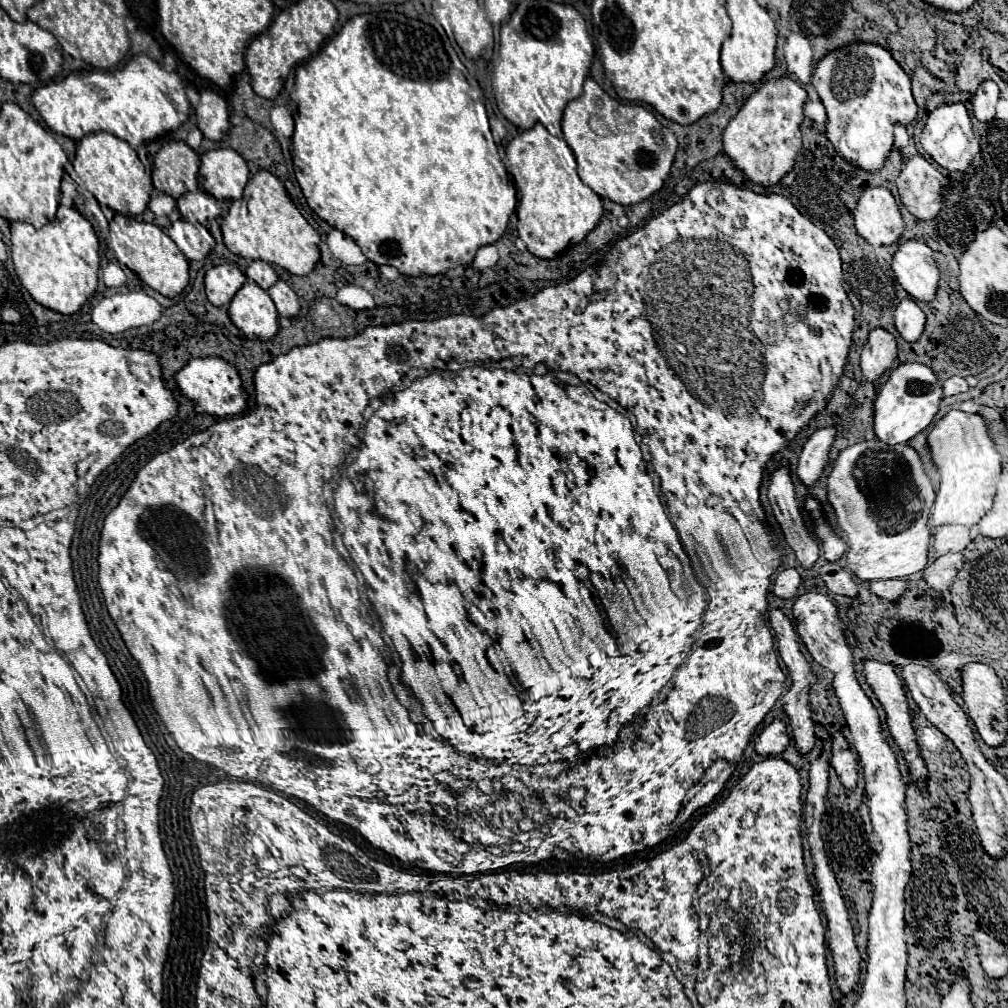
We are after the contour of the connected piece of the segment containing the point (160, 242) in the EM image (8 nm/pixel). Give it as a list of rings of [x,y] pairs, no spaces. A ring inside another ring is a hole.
[[[115,214],[109,228],[111,228],[107,238],[109,250],[123,266],[135,272],[147,286],[151,286],[153,290],[157,290],[167,298],[175,298],[185,290],[185,286],[189,284],[189,262],[185,254],[177,248],[177,244],[161,228],[123,214]]]

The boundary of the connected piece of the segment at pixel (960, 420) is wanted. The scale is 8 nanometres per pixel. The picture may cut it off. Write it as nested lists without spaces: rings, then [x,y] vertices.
[[[951,410],[941,420],[937,420],[927,436],[927,442],[933,462],[941,474],[941,488],[935,491],[935,502],[927,516],[927,528],[931,532],[927,552],[928,566],[939,557],[933,552],[933,534],[939,526],[973,526],[991,510],[997,480],[1001,474],[1001,454],[995,450],[983,418],[979,414],[965,414],[959,410]]]

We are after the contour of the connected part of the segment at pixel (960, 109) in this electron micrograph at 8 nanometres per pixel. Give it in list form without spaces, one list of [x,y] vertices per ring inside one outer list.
[[[963,102],[941,104],[933,112],[929,112],[929,118],[921,134],[921,146],[939,166],[947,170],[965,170],[971,164],[973,156],[979,152],[979,142],[973,134],[971,120]]]

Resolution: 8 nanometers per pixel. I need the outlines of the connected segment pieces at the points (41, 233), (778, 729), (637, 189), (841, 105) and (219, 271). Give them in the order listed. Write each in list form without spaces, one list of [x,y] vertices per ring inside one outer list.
[[[59,206],[59,216],[39,230],[27,222],[11,224],[11,258],[33,300],[59,314],[75,314],[97,290],[99,238],[75,208]]]
[[[773,720],[757,738],[755,738],[755,752],[761,756],[779,756],[789,744],[787,728],[781,720]]]
[[[585,80],[585,92],[583,96],[569,102],[569,106],[563,112],[563,138],[573,150],[577,158],[577,172],[579,178],[595,190],[601,198],[609,198],[621,206],[633,206],[649,196],[653,196],[657,190],[661,190],[663,182],[669,176],[675,152],[677,152],[677,140],[673,132],[665,126],[661,126],[651,112],[647,112],[643,106],[633,104],[621,104],[607,96],[601,86],[593,80]]]
[[[853,42],[829,52],[817,62],[811,84],[827,108],[827,138],[845,160],[865,170],[877,170],[887,160],[895,124],[907,126],[917,116],[909,76],[879,44]]]
[[[219,264],[207,270],[205,274],[205,292],[207,298],[221,308],[227,308],[239,288],[247,282],[247,276],[235,264]]]

